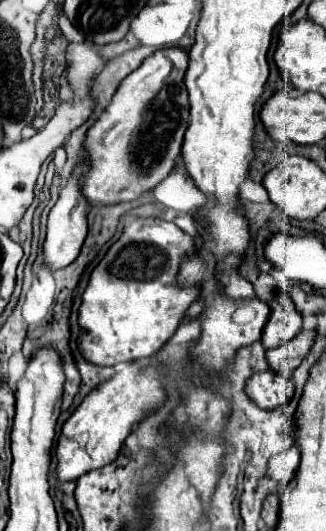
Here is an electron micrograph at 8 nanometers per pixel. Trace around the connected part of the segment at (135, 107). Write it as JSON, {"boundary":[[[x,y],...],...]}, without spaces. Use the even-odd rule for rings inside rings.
{"boundary":[[[179,47],[153,53],[121,81],[111,103],[89,127],[81,149],[87,171],[79,177],[89,207],[135,201],[171,173],[189,127],[189,99],[183,83],[187,63],[189,55]]]}

